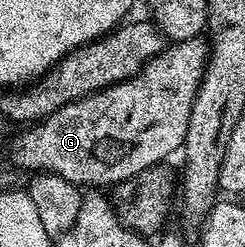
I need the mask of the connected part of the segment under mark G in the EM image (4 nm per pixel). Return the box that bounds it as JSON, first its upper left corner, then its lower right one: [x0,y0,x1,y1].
[16,36,210,190]

